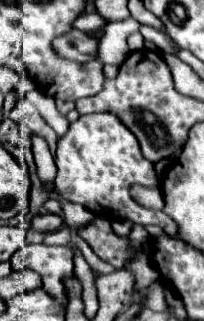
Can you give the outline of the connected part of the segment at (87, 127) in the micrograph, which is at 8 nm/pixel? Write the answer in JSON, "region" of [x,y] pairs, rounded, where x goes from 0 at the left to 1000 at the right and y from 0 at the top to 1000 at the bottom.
{"region":[[[426,355],[358,380],[328,417],[299,424],[279,442],[270,511],[270,586],[319,623],[397,636],[475,679],[515,679],[534,692],[642,685],[691,704],[770,698],[819,735],[868,735],[868,698],[809,660],[721,654],[642,617],[652,573],[775,579],[784,564],[760,548],[750,511],[691,486],[672,430],[603,386],[583,386],[554,355]]]}

